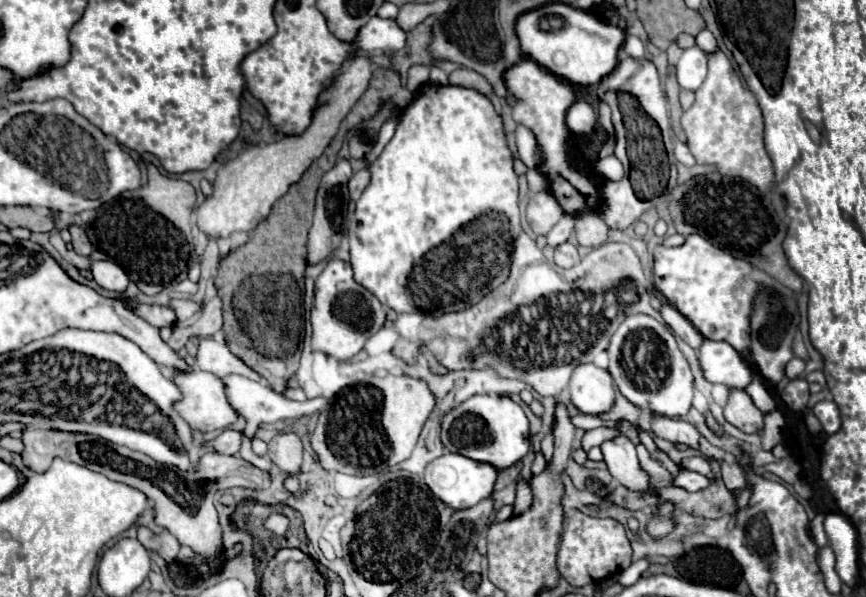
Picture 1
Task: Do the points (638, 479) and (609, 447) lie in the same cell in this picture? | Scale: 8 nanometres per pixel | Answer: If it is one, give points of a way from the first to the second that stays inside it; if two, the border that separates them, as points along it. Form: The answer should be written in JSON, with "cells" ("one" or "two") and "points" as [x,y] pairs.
{"cells":"one","points":[[626,462]]}

